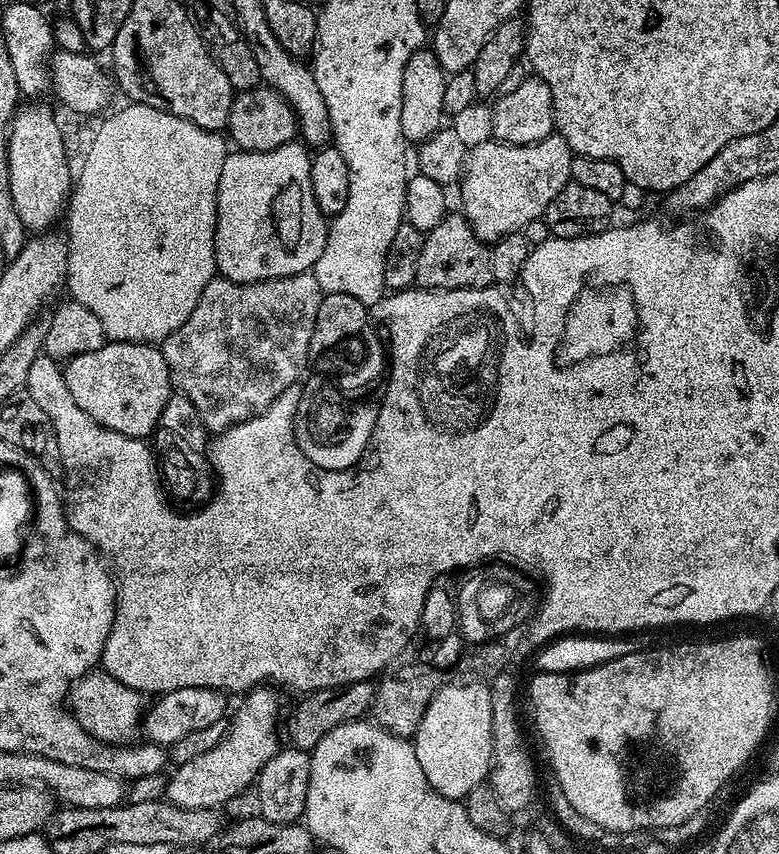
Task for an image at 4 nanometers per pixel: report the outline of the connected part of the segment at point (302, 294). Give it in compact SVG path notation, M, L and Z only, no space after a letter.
M311 271L259 280L253 284L235 284L232 280L213 278L206 290L202 290L198 306L190 310L190 318L162 341L162 351L173 389L194 402L194 408L209 433L219 434L254 418L266 410L282 390L293 387L297 383L295 380L299 381L305 375L304 367L310 361L310 338L314 334L314 318L318 314L321 295Z

